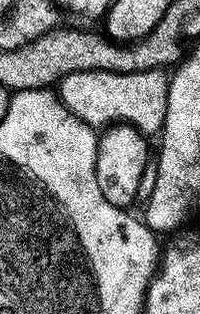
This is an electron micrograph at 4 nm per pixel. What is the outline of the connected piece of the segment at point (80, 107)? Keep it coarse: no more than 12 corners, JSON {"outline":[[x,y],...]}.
{"outline":[[76,73],[62,104],[89,127],[158,137],[167,76]]}

